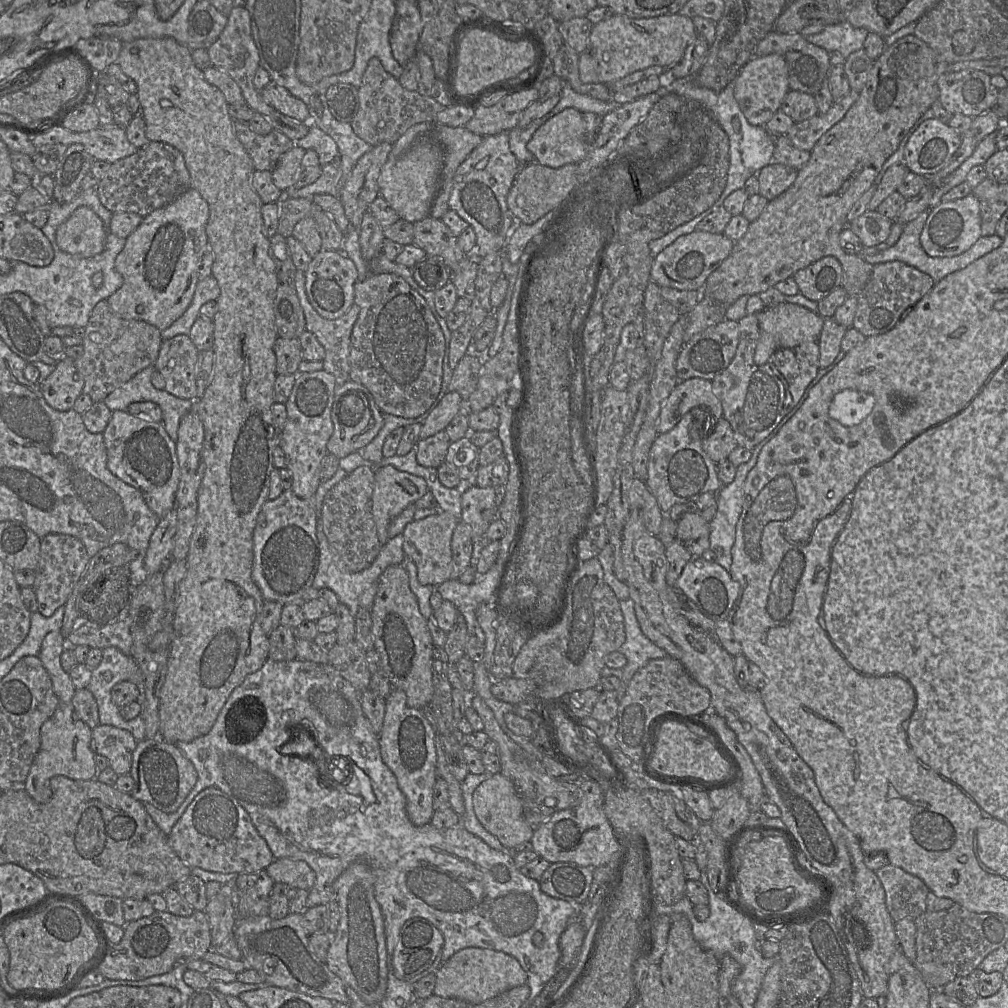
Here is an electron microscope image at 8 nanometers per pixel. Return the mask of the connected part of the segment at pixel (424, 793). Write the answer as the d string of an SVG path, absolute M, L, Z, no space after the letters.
M393 689L385 699L385 716L378 735L380 755L393 773L405 799L405 810L410 822L417 827L428 825L434 813L433 787L437 778L435 732L424 710L407 705L402 690Z

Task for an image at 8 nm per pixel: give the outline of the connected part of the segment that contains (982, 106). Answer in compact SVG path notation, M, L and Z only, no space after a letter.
M972 69L943 74L938 79L938 88L938 101L948 112L972 118L992 110L999 92L999 89L992 85L989 74Z

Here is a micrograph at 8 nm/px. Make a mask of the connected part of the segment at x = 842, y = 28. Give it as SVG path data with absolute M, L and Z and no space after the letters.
M847 20L836 25L825 26L817 33L808 35L806 40L828 52L839 52L847 58L851 53L863 49L868 31L852 26Z

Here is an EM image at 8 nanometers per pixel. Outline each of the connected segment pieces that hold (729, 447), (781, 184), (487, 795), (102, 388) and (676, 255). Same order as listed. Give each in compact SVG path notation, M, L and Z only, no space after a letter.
M720 418L714 421L714 427L709 434L702 431L705 437L700 439L702 448L715 463L727 459L729 454L738 447L730 423Z
M773 161L757 173L759 194L771 201L789 189L797 175L796 169Z
M501 773L493 774L489 779L479 784L473 793L473 807L483 827L505 847L510 849L531 841L534 831L523 816L521 799L513 783Z
M107 300L95 305L84 329L83 354L73 363L83 378L83 393L90 396L93 403L103 402L111 392L137 373L154 366L163 341L161 331L155 326L141 320L120 317L111 309Z
M696 229L690 234L680 236L654 257L651 281L660 287L700 291L710 274L729 257L733 246L734 242L724 233L716 234Z

